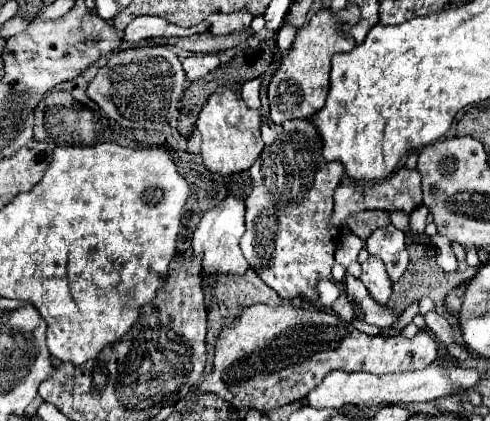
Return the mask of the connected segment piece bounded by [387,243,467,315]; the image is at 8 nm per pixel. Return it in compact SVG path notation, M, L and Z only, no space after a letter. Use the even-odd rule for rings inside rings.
M411 243L411 245L407 247L407 251L409 251L409 257L411 257L409 267L407 267L405 275L403 275L397 283L393 283L393 293L391 293L391 299L389 299L387 305L391 307L393 313L403 313L411 303L419 301L421 297L429 297L429 299L433 299L433 303L435 303L435 311L441 313L441 315L447 315L445 297L447 297L457 285L461 285L461 283L467 279L467 275L465 275L465 273L459 273L459 271L455 271L455 273L445 273L445 271L437 265L435 247L433 247L431 243Z

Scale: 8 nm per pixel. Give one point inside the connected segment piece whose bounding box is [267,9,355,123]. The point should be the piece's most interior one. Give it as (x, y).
(298, 90)

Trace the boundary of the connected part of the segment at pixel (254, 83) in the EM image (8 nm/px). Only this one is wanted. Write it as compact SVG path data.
M251 79L241 87L241 97L247 103L247 107L251 107L251 109L261 107L261 103L259 103L259 85L261 85L261 79Z

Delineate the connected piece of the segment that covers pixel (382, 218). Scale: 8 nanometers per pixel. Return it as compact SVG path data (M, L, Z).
M361 211L361 213L355 213L347 219L351 233L357 235L361 241L367 241L367 237L375 229L387 227L389 223L391 223L391 219L389 219L387 211Z

